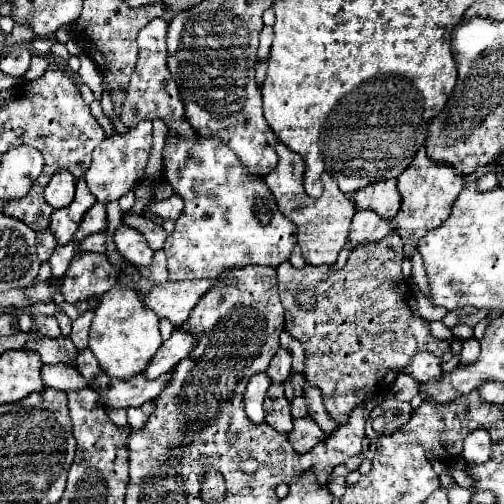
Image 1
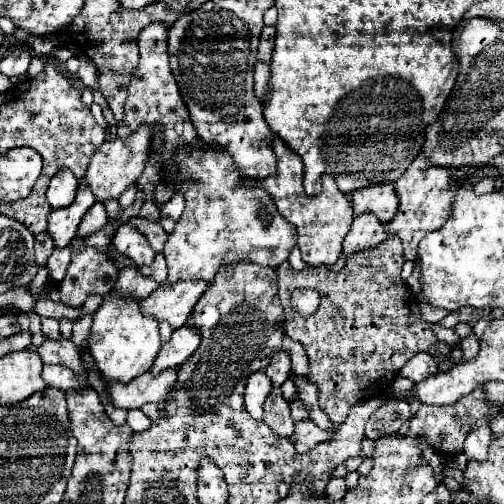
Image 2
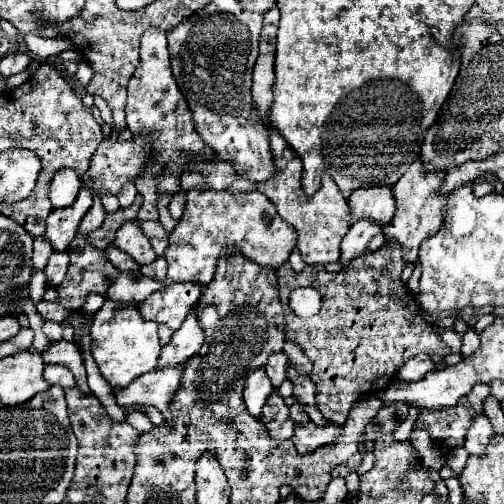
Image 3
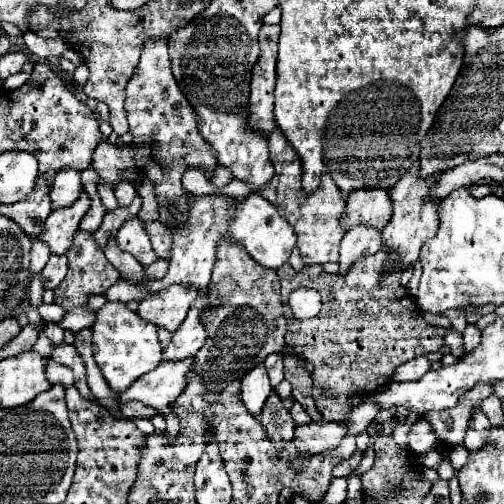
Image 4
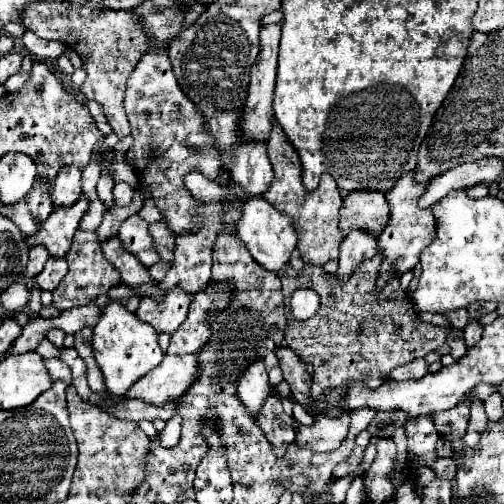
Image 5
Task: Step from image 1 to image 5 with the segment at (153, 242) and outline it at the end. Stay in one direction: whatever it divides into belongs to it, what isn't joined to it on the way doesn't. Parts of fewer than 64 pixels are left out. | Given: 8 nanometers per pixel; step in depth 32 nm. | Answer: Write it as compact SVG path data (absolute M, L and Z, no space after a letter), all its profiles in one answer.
M164 220L156 222L156 224L150 224L150 232L152 232L152 238L154 238L154 244L156 244L156 250L158 250L160 258L166 260L166 262L172 262L174 260L174 248L176 248L174 232L168 230Z

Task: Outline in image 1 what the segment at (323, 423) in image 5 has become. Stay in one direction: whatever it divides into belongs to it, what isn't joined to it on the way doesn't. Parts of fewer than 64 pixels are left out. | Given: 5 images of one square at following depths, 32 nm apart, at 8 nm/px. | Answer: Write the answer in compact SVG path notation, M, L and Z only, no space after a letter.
M312 418L294 420L294 430L288 434L288 440L298 454L306 454L310 448L314 448L318 442L326 438L328 434L324 434Z

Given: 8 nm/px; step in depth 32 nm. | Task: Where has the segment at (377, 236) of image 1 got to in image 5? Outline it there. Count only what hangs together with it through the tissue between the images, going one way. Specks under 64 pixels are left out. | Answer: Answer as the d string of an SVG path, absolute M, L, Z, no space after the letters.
M350 232L342 244L340 244L340 262L338 262L338 270L336 270L336 278L338 280L348 280L352 276L352 272L358 268L360 262L364 262L366 258L376 256L378 248L376 248L376 236L368 236L368 232Z

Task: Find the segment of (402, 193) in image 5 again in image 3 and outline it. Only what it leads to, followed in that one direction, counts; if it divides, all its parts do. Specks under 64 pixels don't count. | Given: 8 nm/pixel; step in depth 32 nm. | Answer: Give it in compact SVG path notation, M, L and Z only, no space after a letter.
M416 160L408 166L408 172L392 186L392 194L396 200L394 218L382 228L386 242L396 242L402 248L402 258L406 264L418 260L420 244L434 236L442 224L442 210L448 200L448 194L438 192L438 184L444 180L444 172L424 172L422 162Z

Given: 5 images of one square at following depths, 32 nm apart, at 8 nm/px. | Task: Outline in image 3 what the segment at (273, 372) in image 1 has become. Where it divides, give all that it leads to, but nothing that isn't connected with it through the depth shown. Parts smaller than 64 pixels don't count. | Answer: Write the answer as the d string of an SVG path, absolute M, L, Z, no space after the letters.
M284 352L270 354L270 358L266 362L266 372L268 372L268 378L272 380L274 388L278 388L286 380L286 362L288 362L288 356Z

